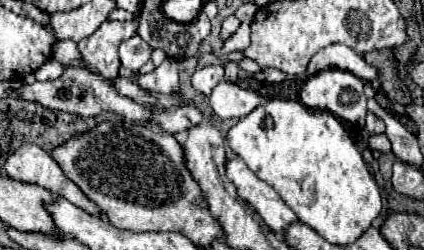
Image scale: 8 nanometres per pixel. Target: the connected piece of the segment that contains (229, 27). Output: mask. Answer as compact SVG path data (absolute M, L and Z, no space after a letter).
M229 16L225 22L223 22L223 26L221 26L221 40L227 40L229 36L233 36L235 34L235 30L239 28L239 20L235 20L235 16Z

